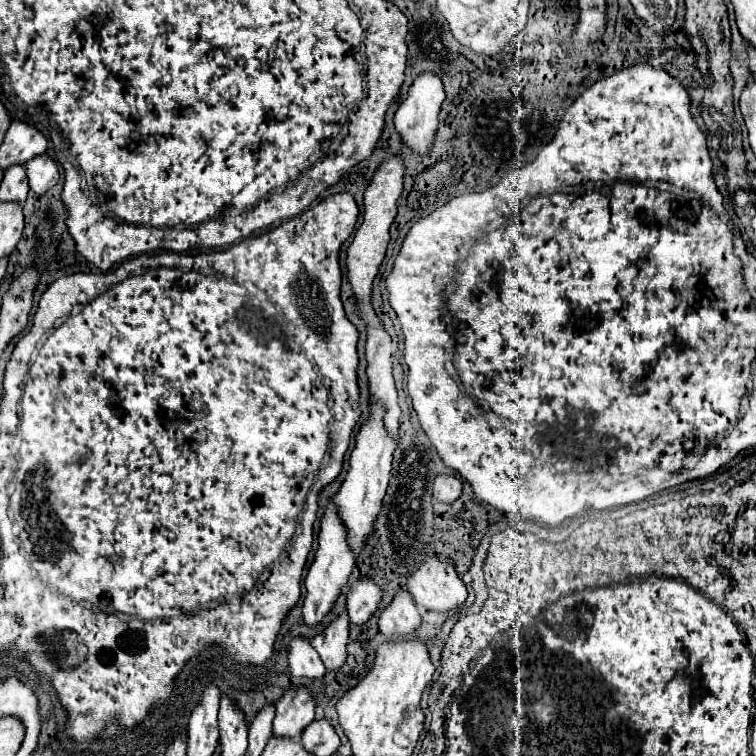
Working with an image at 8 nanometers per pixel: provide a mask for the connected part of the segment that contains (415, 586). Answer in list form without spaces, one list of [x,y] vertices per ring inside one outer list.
[[[429,554],[409,576],[407,590],[413,594],[415,604],[425,610],[451,612],[467,598],[465,584],[457,576],[455,566],[441,560],[437,554]]]

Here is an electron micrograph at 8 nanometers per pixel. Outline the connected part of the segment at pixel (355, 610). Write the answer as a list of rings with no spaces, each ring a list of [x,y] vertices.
[[[361,576],[347,594],[347,612],[349,612],[349,620],[351,624],[365,624],[371,614],[377,610],[381,600],[381,588],[377,584],[373,584],[371,578]]]

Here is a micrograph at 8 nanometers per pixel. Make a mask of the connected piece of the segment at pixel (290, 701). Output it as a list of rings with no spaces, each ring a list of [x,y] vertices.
[[[291,686],[277,702],[273,720],[275,736],[301,736],[303,728],[315,720],[315,696],[305,686]]]

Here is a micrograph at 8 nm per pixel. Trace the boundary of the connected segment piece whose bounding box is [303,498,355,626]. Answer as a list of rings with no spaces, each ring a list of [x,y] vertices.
[[[331,498],[327,502],[327,508],[325,508],[323,518],[321,518],[321,530],[319,530],[319,536],[317,536],[315,560],[309,566],[309,572],[307,572],[307,578],[305,578],[307,594],[305,594],[305,600],[303,600],[303,618],[309,626],[319,624],[323,620],[323,616],[331,610],[333,602],[337,600],[337,596],[341,592],[341,586],[347,584],[347,578],[353,570],[353,564],[355,564],[355,558],[353,558],[353,552],[347,544],[347,526],[343,524],[343,520],[337,512],[337,504]]]

